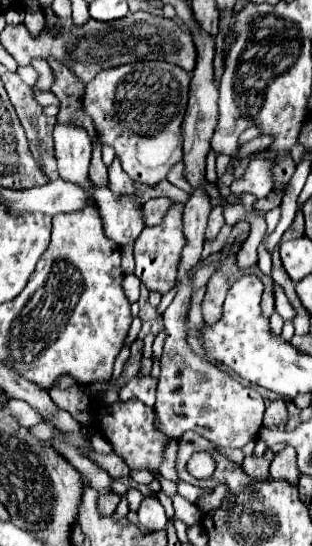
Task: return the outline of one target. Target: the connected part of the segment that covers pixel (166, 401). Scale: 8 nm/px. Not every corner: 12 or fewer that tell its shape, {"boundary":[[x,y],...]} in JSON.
{"boundary":[[209,197],[185,203],[177,295],[163,313],[159,431],[245,447],[263,397],[187,343]]}

